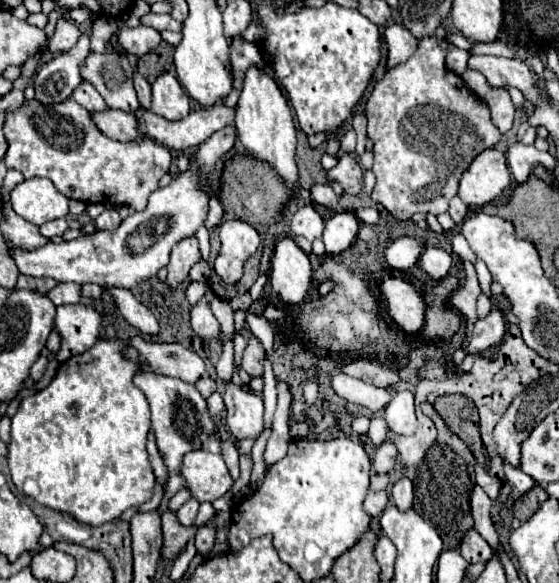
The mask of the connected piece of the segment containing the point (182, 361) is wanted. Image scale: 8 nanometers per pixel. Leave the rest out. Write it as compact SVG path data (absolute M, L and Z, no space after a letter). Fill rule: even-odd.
M135 336L131 338L131 346L135 346L143 360L147 360L159 374L181 378L193 384L205 370L203 360L193 350L187 350L181 344L149 344L143 338Z

